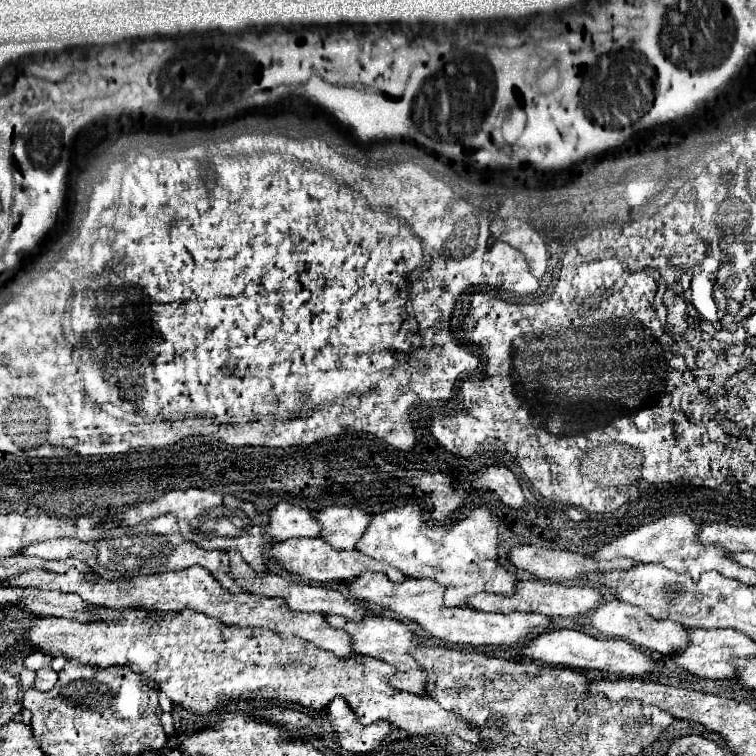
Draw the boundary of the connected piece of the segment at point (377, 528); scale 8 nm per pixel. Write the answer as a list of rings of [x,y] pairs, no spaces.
[[[418,504],[396,506],[375,514],[367,532],[357,544],[363,554],[385,560],[411,578],[431,578],[441,586],[447,586],[445,604],[463,606],[467,598],[479,592],[493,592],[511,596],[517,588],[515,572],[507,568],[507,562],[499,558],[499,530],[493,514],[487,506],[477,506],[465,520],[455,524],[441,542],[433,542],[421,534],[422,512]]]

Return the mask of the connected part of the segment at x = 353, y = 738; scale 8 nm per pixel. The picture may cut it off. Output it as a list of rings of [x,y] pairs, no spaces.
[[[333,698],[327,706],[327,712],[331,716],[331,722],[335,726],[335,732],[347,752],[369,752],[379,746],[379,742],[391,732],[389,722],[373,722],[369,726],[363,726],[357,722],[355,712],[351,712],[351,706],[343,698]]]

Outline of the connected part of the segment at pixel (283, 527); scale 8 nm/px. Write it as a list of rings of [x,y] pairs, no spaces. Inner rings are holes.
[[[281,502],[269,514],[267,534],[279,542],[289,538],[301,538],[301,536],[311,538],[321,534],[321,524],[319,520],[315,520],[313,510]]]

